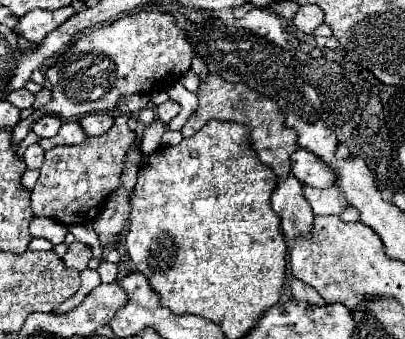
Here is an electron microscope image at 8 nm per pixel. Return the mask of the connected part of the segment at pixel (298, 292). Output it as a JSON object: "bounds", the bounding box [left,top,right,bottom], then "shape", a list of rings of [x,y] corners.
{"bounds":[289,276,325,306],"shape":[[[295,276],[291,278],[289,286],[291,286],[291,292],[293,292],[293,298],[295,298],[295,300],[311,302],[311,304],[315,304],[315,306],[325,306],[325,302],[323,302],[323,298],[319,296],[319,292],[315,292],[311,286],[303,284],[303,282],[297,280]]]}

